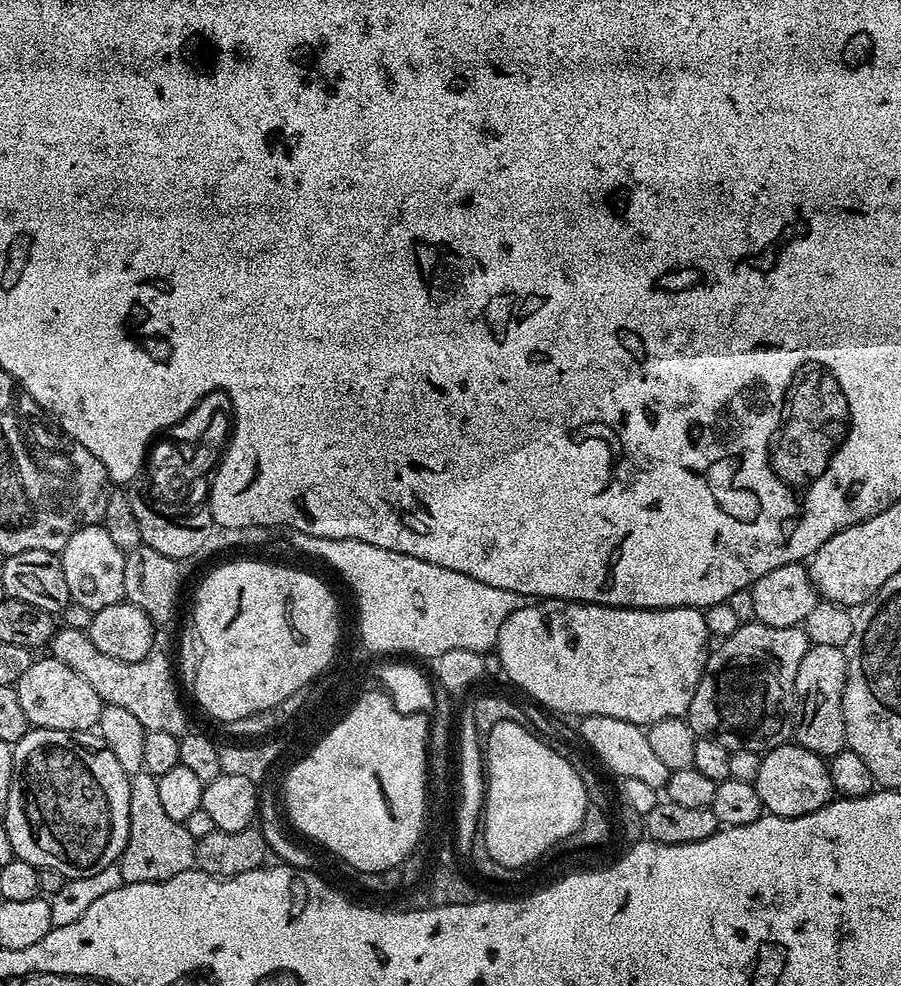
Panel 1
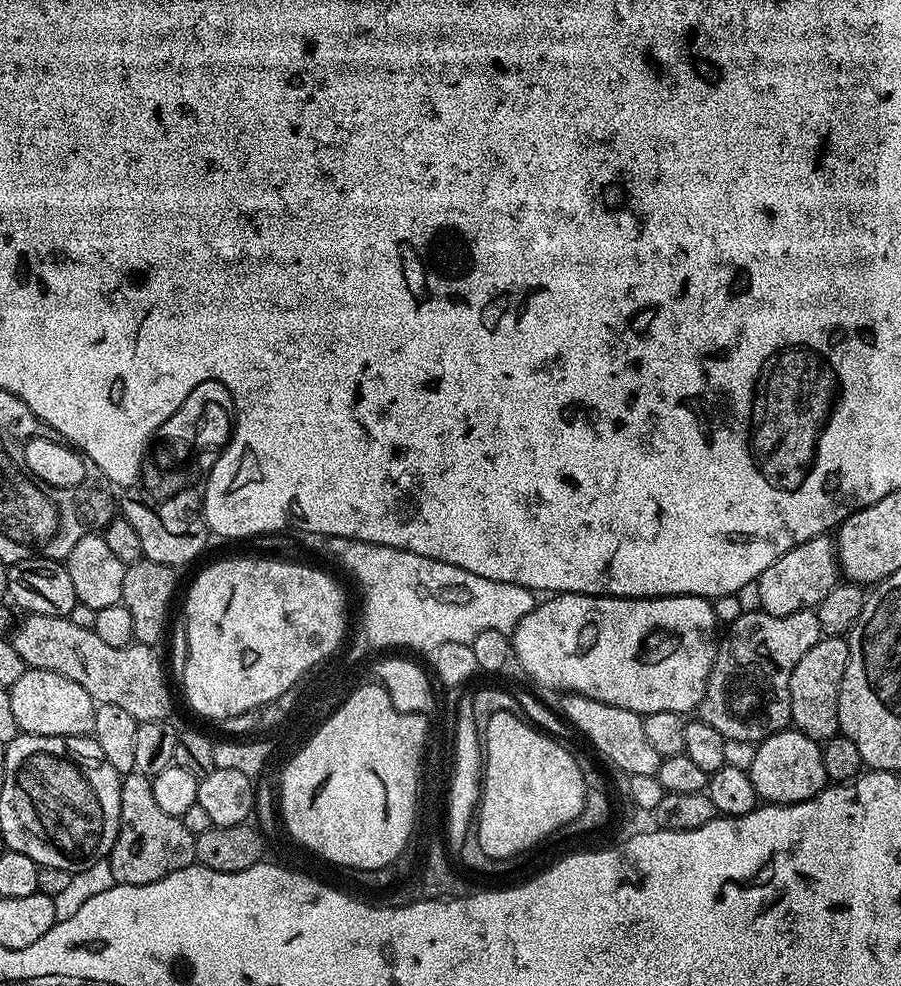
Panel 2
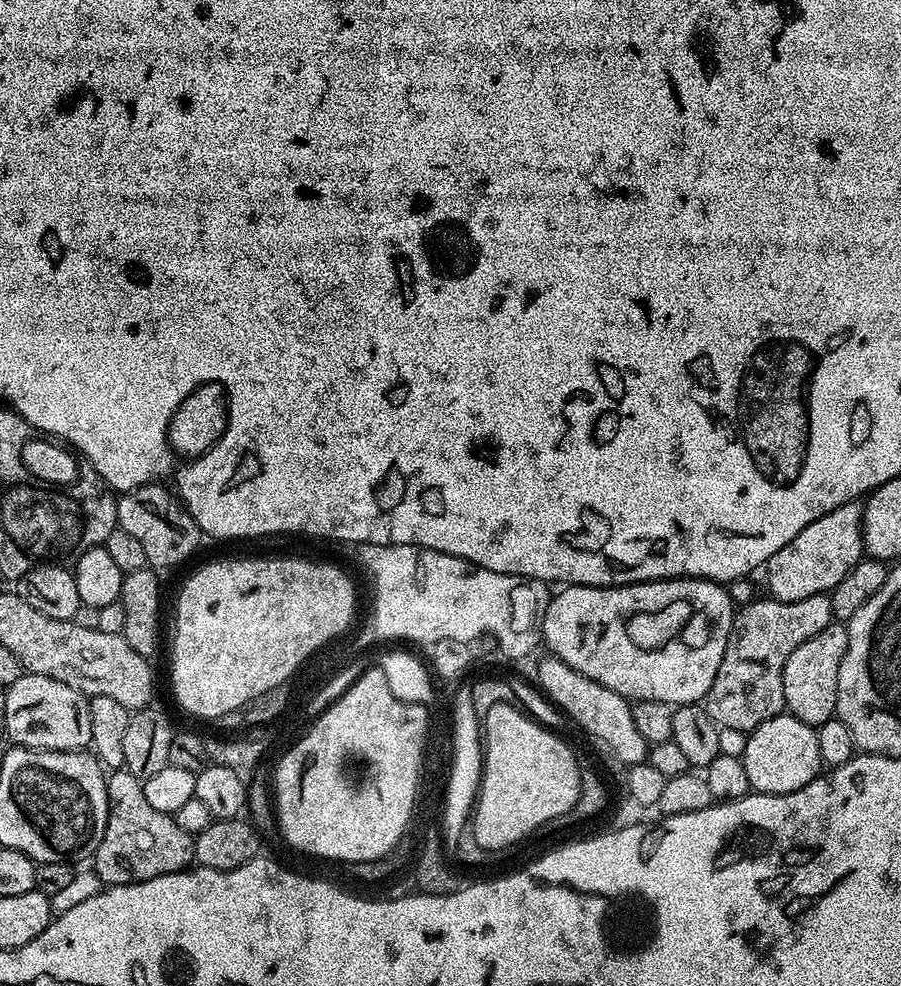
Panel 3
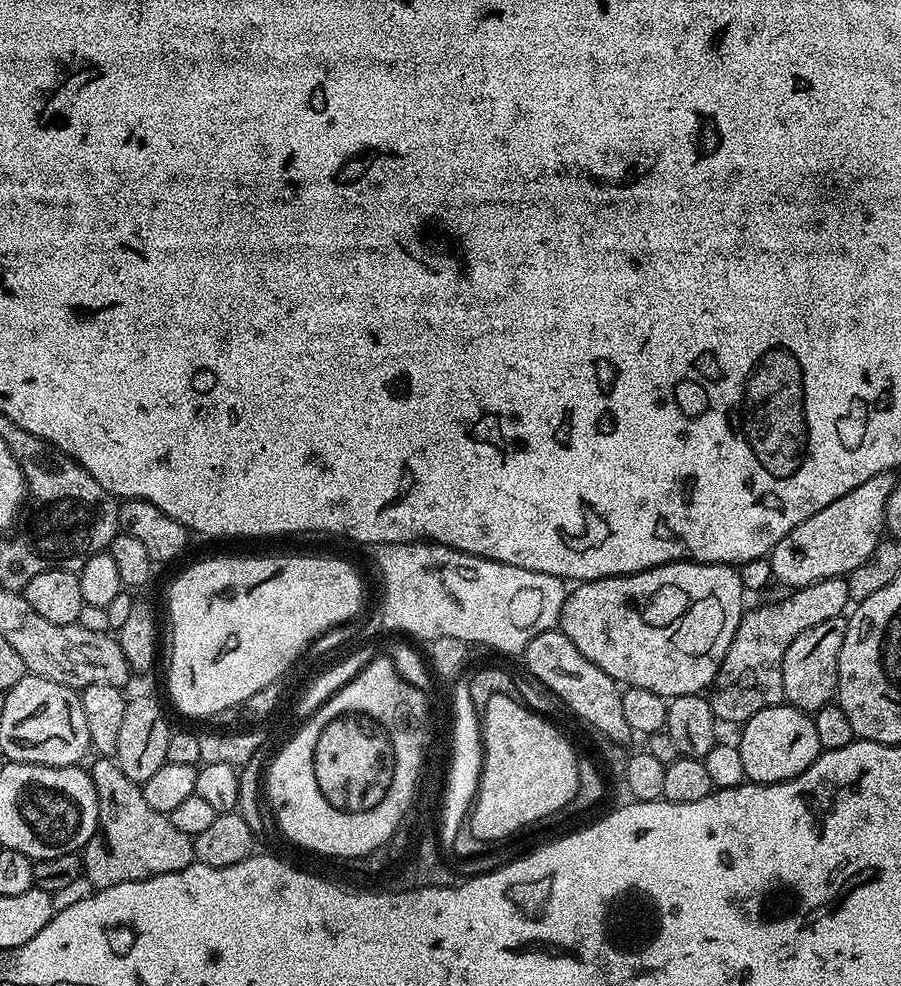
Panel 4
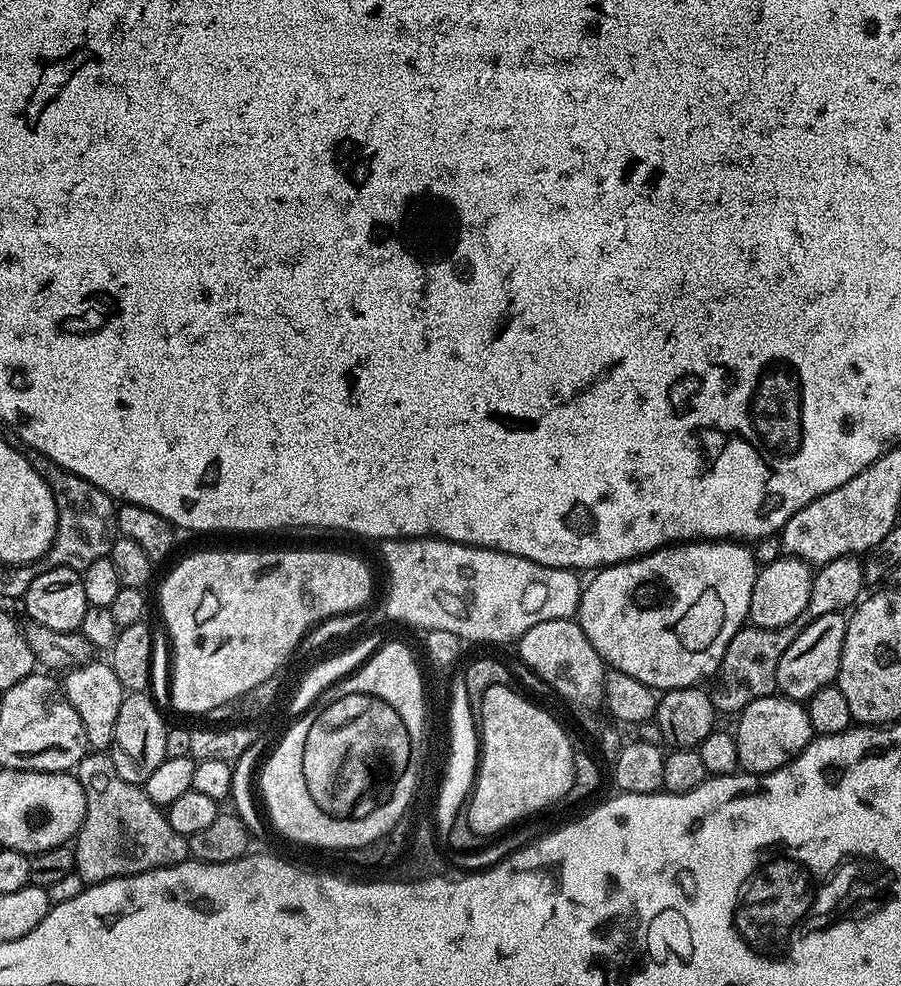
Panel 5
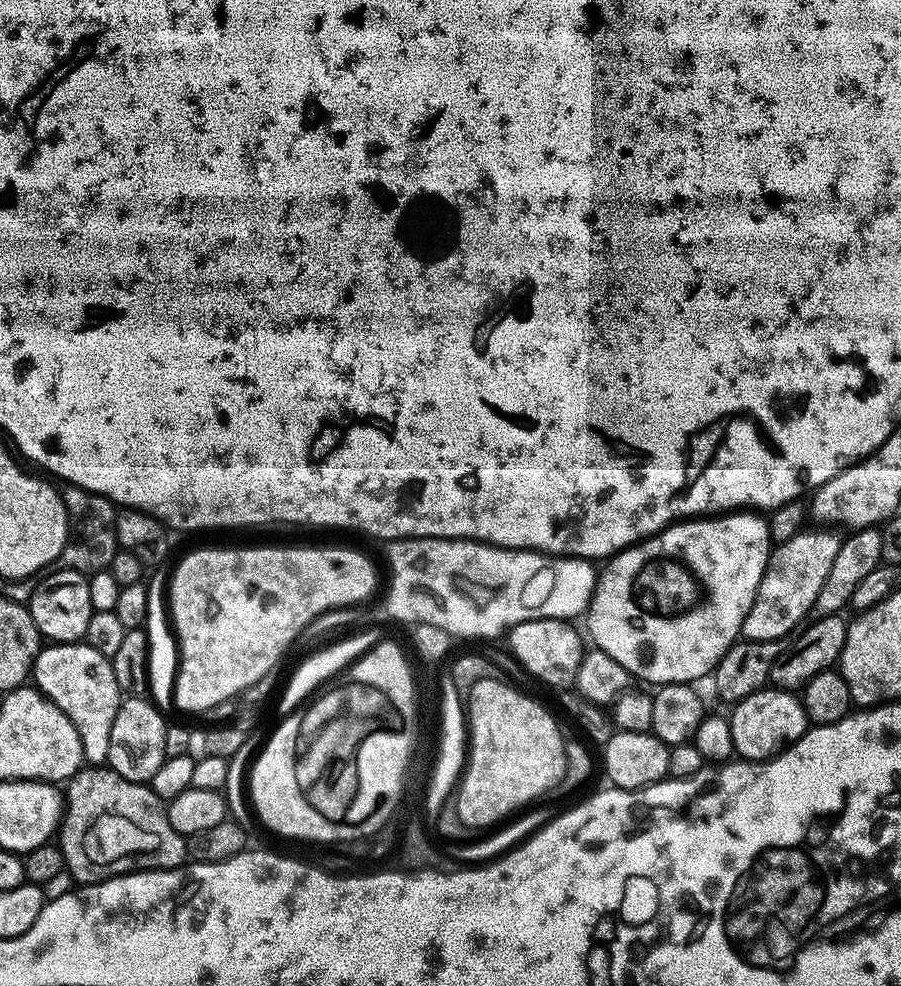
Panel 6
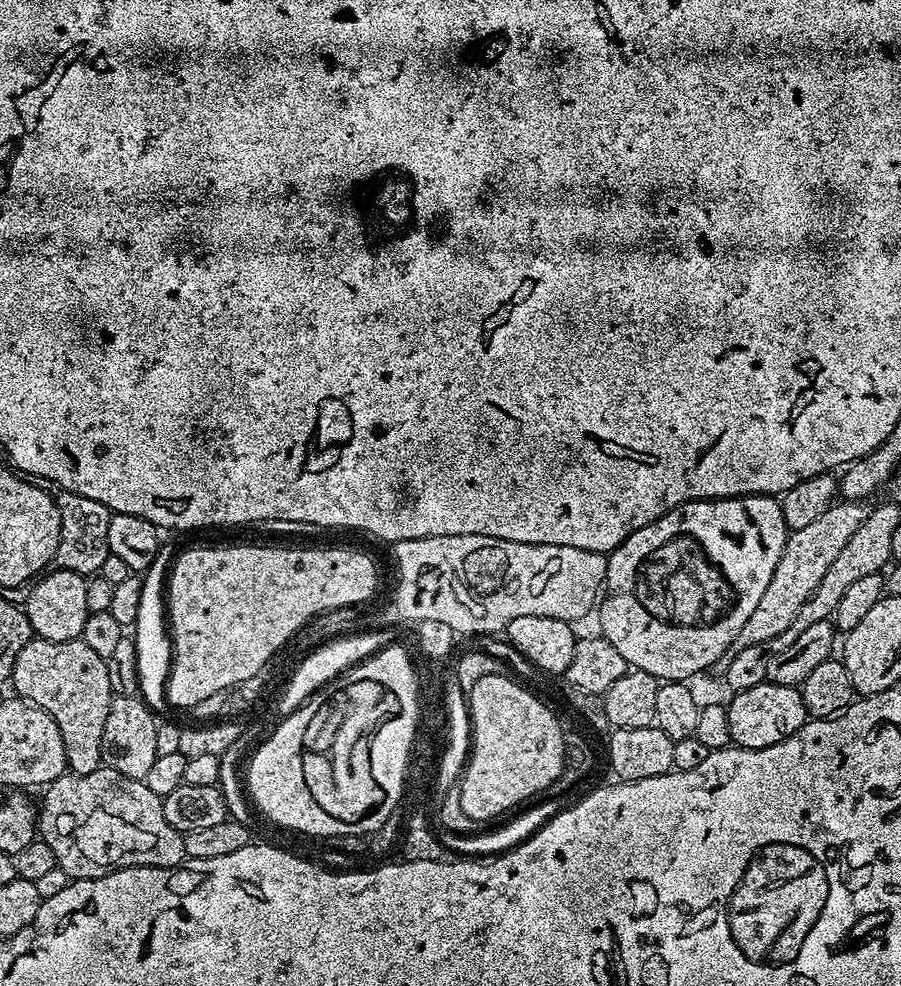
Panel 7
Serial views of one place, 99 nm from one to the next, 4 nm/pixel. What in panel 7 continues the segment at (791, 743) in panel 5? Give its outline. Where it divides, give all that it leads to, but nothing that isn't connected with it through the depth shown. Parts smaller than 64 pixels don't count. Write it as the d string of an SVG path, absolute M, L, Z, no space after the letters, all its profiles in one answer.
M765 682L754 686L750 690L737 692L731 698L733 700L730 702L727 701L726 707L728 717L730 718L732 744L742 748L765 748L766 746L774 746L786 738L790 738L790 734L794 734L798 731L809 719L809 714L806 710L806 706L802 702L802 694L799 688L778 686L777 684Z

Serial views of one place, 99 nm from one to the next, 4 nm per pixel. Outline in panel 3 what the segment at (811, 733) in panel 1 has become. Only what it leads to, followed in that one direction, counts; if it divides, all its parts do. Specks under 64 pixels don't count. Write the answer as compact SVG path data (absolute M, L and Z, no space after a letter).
M833 622L826 626L826 630L814 634L814 638L806 638L806 642L802 642L802 646L786 658L786 666L782 670L782 694L787 715L813 726L825 724L836 716L838 670L842 666L847 645L847 627L843 623Z

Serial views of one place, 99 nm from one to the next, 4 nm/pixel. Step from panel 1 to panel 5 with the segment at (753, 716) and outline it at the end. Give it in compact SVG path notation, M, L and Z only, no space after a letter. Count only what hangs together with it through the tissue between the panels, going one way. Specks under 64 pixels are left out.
M856 556L834 558L834 562L821 564L815 569L809 601L806 602L805 610L799 619L778 629L741 626L734 634L734 638L730 638L726 654L714 677L716 685L710 688L717 713L738 714L743 708L750 706L750 702L773 695L777 691L776 671L780 656L786 650L786 646L794 642L802 625L810 623L814 618L822 618L822 614L847 613L861 599L860 591L863 588L866 588L863 563Z

